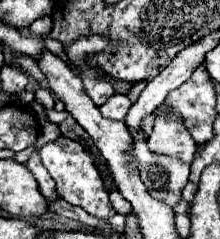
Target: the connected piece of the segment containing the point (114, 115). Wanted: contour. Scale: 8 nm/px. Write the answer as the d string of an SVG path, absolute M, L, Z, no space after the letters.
M114 94L104 106L100 106L100 112L102 116L106 118L112 118L112 120L124 120L126 118L126 112L130 110L130 98L128 96L122 96L122 94Z

